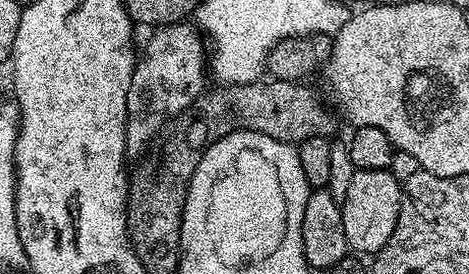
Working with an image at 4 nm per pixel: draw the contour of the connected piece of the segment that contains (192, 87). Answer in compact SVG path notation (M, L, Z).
M189 22L167 23L157 28L146 43L146 52L134 64L132 85L128 89L126 110L126 154L141 157L163 127L179 114L188 111L195 98L202 94L208 79L208 51L197 26Z

